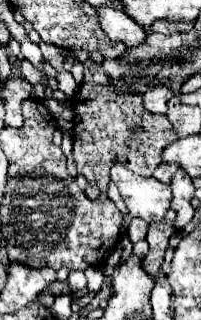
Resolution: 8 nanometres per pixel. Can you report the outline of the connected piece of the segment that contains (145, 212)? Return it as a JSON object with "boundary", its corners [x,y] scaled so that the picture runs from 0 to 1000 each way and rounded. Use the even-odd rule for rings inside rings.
{"boundary":[[[597,506],[557,519],[547,556],[587,581],[657,675],[726,688],[736,700],[786,700],[816,688],[856,625],[836,575],[786,569],[776,556],[706,556]]]}

